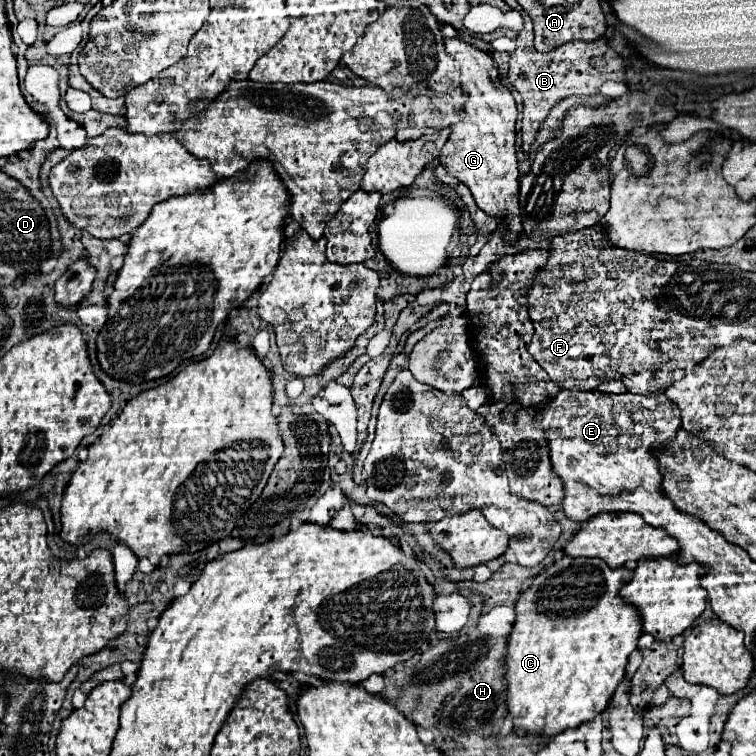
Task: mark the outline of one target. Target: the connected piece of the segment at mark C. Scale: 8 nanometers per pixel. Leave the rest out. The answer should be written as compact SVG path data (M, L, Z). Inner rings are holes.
M574 559L572 575L572 563L570 569L564 571L560 571L560 565L562 563L554 563L554 567L542 571L534 579L534 585L518 597L516 623L508 637L508 713L514 717L514 729L542 737L554 737L564 729L578 727L604 711L624 679L628 657L638 647L644 631L638 609L620 597L624 581L634 577L632 569L612 569L600 559Z

